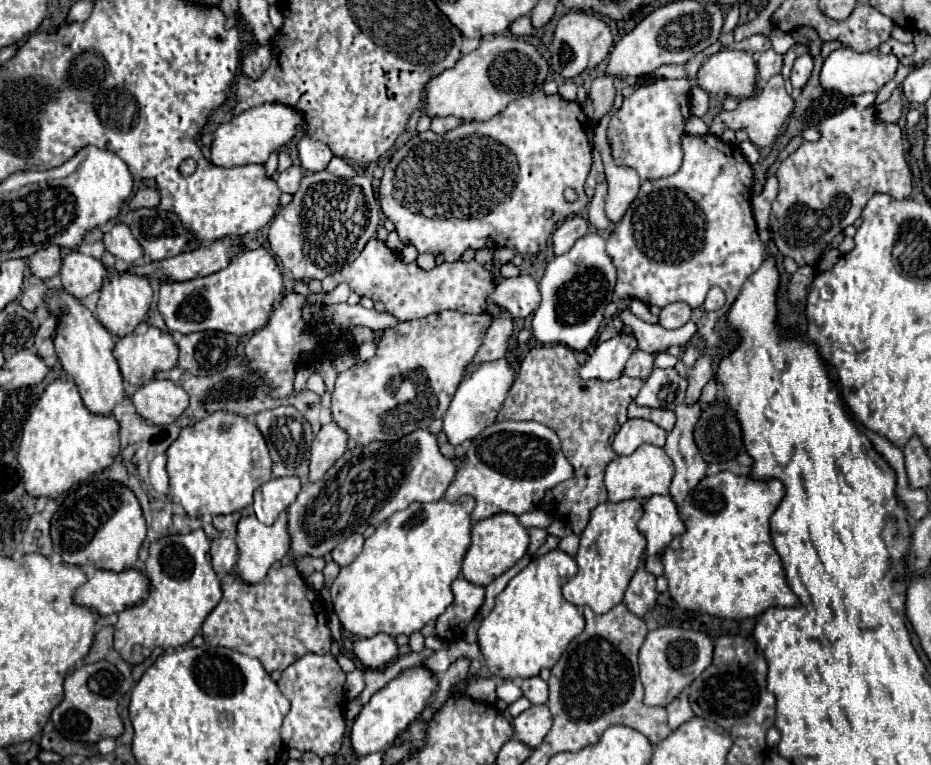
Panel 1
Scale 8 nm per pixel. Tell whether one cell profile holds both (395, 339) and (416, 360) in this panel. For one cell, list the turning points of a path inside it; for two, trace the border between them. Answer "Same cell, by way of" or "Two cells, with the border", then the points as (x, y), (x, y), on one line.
Same cell, by way of (410, 348)

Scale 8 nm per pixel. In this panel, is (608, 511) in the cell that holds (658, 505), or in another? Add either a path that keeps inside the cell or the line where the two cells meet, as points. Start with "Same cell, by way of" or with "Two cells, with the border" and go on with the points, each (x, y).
Two cells, with the border (643, 560), (647, 539), (644, 534), (639, 532), (637, 524), (643, 517), (644, 505)

